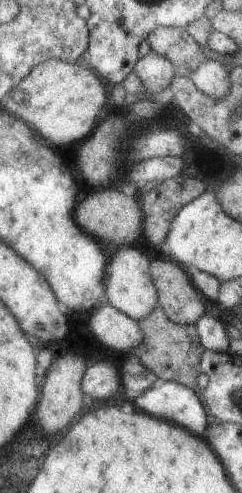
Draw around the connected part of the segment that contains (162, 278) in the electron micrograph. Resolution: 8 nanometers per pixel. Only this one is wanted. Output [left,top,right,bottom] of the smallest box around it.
[150,259,205,324]

